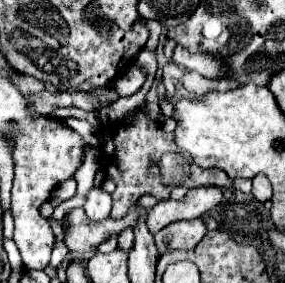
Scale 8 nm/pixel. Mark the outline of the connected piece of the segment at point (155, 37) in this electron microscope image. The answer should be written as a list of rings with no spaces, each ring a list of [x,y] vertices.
[[[146,19],[144,23],[146,23],[146,25],[148,25],[148,29],[150,29],[150,39],[148,39],[146,49],[154,51],[154,49],[156,49],[156,45],[158,45],[158,41],[160,41],[160,35],[162,35],[162,25],[160,25],[160,23],[156,23],[156,21],[150,21],[150,19]]]

